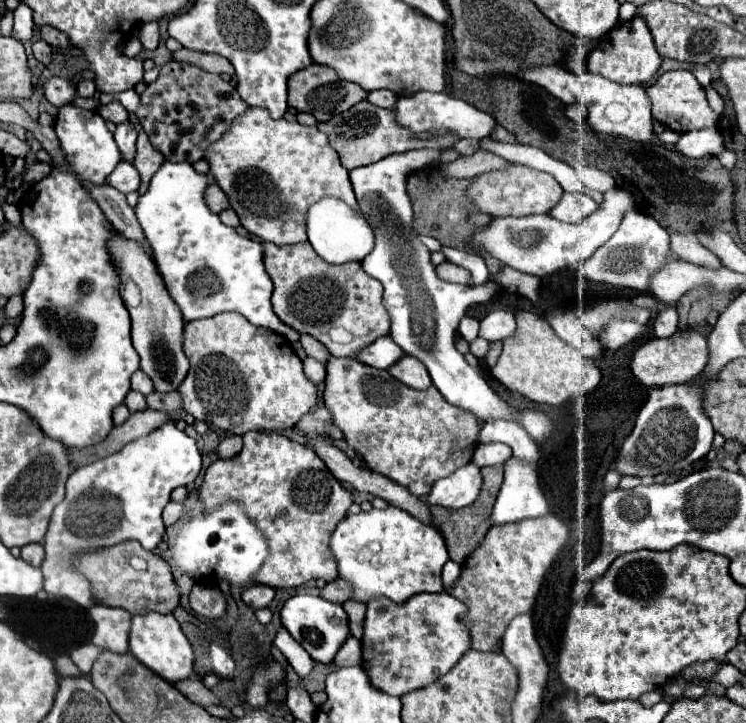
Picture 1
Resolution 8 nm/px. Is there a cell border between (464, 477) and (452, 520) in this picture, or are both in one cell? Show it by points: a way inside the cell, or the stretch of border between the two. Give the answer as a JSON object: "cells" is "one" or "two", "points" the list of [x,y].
{"cells":"two","points":[[429,506],[442,506],[446,509],[456,510],[473,505],[483,485],[481,468]]}

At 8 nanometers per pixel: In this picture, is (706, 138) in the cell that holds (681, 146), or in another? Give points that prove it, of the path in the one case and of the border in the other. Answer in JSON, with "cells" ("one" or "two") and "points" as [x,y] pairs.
{"cells":"one","points":[[693,149]]}

